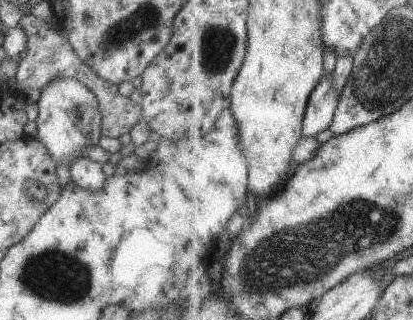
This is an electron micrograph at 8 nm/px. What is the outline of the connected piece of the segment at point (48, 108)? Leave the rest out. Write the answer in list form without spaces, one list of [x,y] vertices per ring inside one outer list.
[[[52,78],[41,89],[36,103],[37,117],[34,122],[37,127],[38,141],[46,148],[55,164],[64,161],[67,157],[72,161],[80,156],[82,148],[97,145],[97,141],[101,137],[99,103],[92,91],[83,83],[74,78]]]

